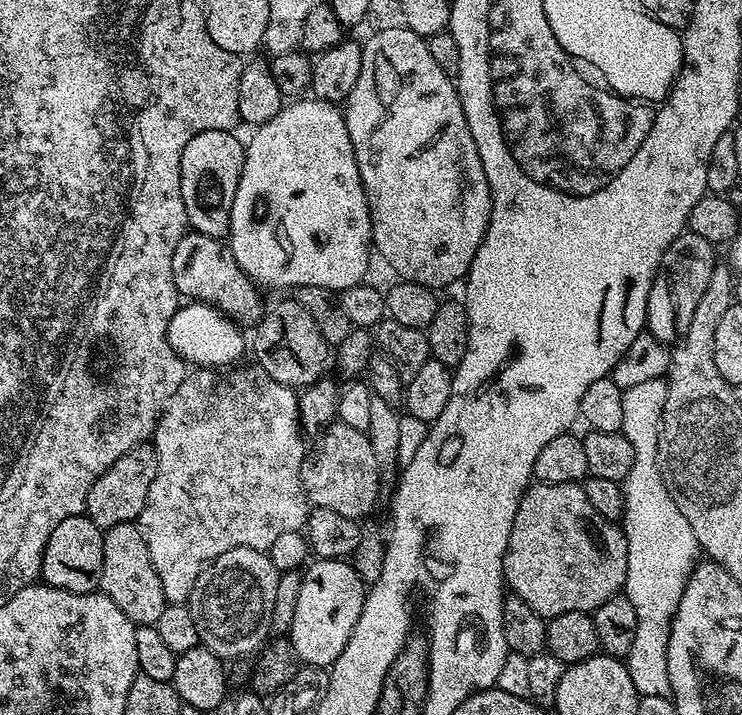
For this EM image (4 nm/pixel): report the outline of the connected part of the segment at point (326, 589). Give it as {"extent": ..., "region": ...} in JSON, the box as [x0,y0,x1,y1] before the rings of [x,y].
{"extent":[290,559,366,669],"region":[[[313,559],[302,572],[302,590],[294,606],[290,641],[298,661],[313,668],[327,669],[342,654],[362,614],[366,583],[347,559]]]}

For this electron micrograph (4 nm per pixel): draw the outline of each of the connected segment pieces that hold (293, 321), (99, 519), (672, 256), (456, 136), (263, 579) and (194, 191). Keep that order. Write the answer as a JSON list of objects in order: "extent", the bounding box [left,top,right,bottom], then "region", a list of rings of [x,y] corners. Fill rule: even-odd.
[{"extent":[250,298,330,390],"region":[[[288,298],[267,309],[255,325],[256,337],[251,337],[250,348],[256,351],[255,363],[274,382],[293,390],[303,390],[325,375],[324,367],[330,364],[330,345],[322,338],[318,322],[295,300]]]},{"extent":[84,443,158,530],"region":[[[151,443],[139,444],[122,454],[122,458],[118,458],[118,462],[114,462],[114,466],[110,466],[110,470],[106,470],[106,474],[102,474],[94,486],[90,486],[84,507],[90,522],[107,530],[119,524],[139,521],[150,494],[150,482],[154,482],[154,474],[158,474],[158,454]]]},{"extent":[646,230,718,345],"region":[[[685,230],[666,250],[666,254],[662,254],[660,269],[656,271],[656,277],[648,295],[646,321],[647,331],[651,332],[652,337],[659,340],[661,344],[671,345],[686,334],[690,326],[690,318],[694,318],[698,298],[702,298],[702,293],[706,291],[710,274],[718,263],[717,257],[712,257],[712,252],[714,252],[714,246],[711,242]]]},{"extent":[343,26,492,290],"region":[[[407,26],[376,32],[370,39],[363,41],[362,47],[362,74],[358,74],[358,82],[354,82],[354,90],[347,98],[343,113],[350,142],[354,146],[354,158],[358,162],[358,174],[362,178],[362,186],[368,199],[375,251],[397,272],[400,280],[409,280],[433,290],[448,288],[456,283],[459,285],[468,275],[470,266],[478,254],[478,246],[488,229],[488,221],[492,218],[492,191],[486,182],[486,170],[482,170],[482,158],[478,158],[478,146],[474,146],[474,134],[470,134],[470,126],[462,110],[460,94],[456,90],[453,77],[444,72],[438,62],[434,62],[427,39],[414,34],[414,30]]]},{"extent":[187,548,280,662],"region":[[[249,548],[226,550],[226,554],[206,564],[198,574],[198,582],[194,582],[194,590],[187,603],[190,614],[194,614],[194,626],[198,626],[198,638],[201,645],[211,650],[215,656],[228,662],[248,658],[244,656],[250,655],[253,651],[252,656],[269,639],[268,631],[273,631],[272,615],[274,614],[274,598],[278,598],[279,577],[280,572],[268,557],[267,552]]]},{"extent":[180,130,245,238],"region":[[[202,130],[202,134],[194,134],[190,142],[182,150],[180,159],[180,193],[182,202],[186,206],[186,218],[189,229],[201,232],[207,236],[224,238],[228,235],[230,214],[234,206],[234,194],[238,194],[238,182],[244,165],[245,141],[236,137],[232,130]]]}]

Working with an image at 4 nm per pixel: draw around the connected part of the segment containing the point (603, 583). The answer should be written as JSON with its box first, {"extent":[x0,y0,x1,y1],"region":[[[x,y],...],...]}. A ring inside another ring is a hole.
{"extent":[504,483,628,618],"region":[[[533,483],[524,493],[522,502],[518,506],[518,514],[514,514],[514,526],[510,530],[510,542],[506,546],[504,555],[504,583],[510,589],[511,595],[522,598],[530,610],[534,610],[539,616],[551,618],[558,614],[570,614],[571,612],[593,613],[602,602],[621,595],[626,582],[626,554],[628,553],[628,540],[624,537],[623,527],[619,523],[602,518],[594,506],[590,506],[590,498],[586,498],[583,487],[575,484],[542,484]]]}

